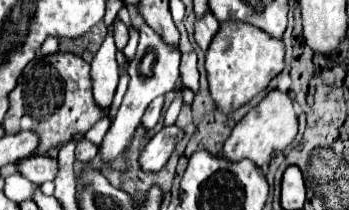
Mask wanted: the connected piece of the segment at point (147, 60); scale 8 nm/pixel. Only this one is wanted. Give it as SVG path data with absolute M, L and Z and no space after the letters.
M142 24L140 26L140 42L138 42L138 52L134 56L134 60L128 66L128 76L130 76L130 84L128 90L124 94L124 100L116 112L116 118L112 120L110 130L106 132L102 144L98 146L98 152L102 156L102 166L110 168L110 164L114 164L118 160L118 156L124 154L124 150L132 144L136 130L142 126L142 116L148 108L148 104L160 96L166 94L170 90L176 88L176 80L178 80L178 66L180 66L180 52L178 48L170 48L162 42L162 38L148 26Z

